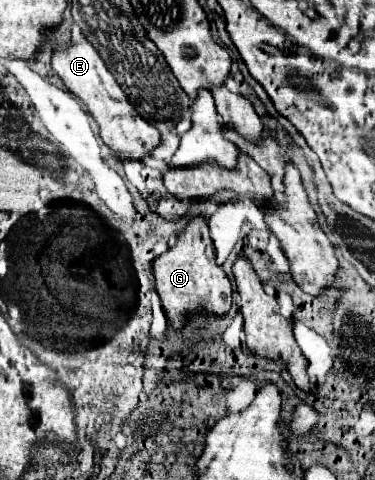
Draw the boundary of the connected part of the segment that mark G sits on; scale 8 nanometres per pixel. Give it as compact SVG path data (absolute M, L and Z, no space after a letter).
M195 216L187 222L177 236L177 242L153 262L153 270L163 310L175 328L181 328L185 314L191 310L201 308L205 312L225 314L231 308L231 282L225 270L217 264L209 226L203 216Z

